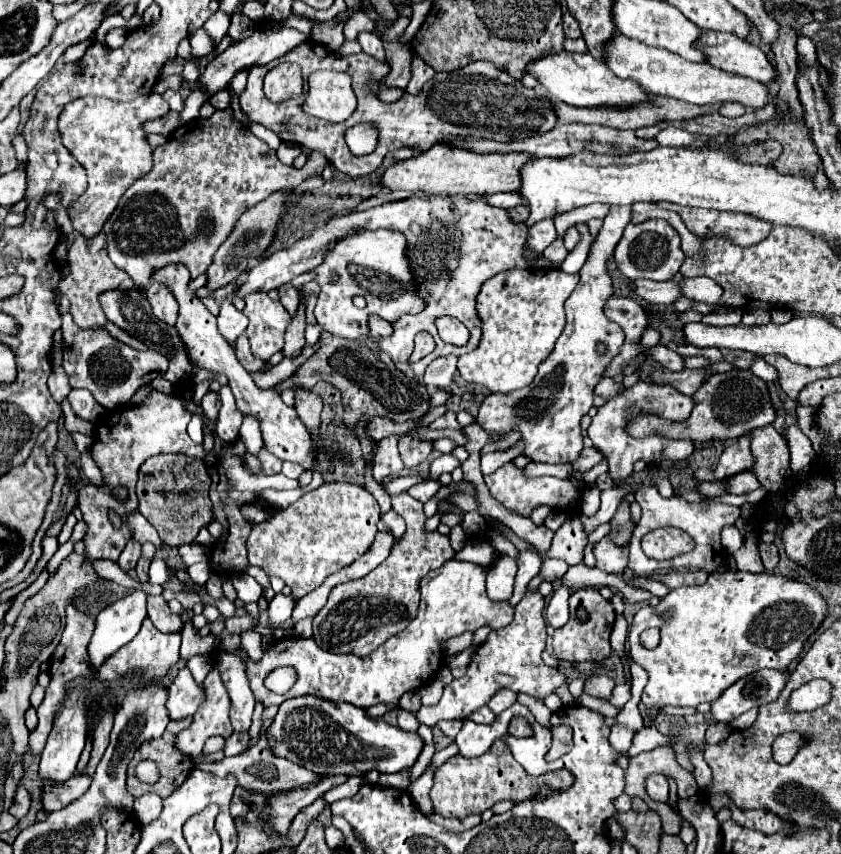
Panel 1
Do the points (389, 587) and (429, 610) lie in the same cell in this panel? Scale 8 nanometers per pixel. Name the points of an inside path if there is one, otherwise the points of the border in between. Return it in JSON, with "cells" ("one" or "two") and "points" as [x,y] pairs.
{"cells":"two","points":[[394,636],[398,632],[402,632],[404,628],[407,628],[410,622],[414,620],[421,600],[419,583],[426,574],[437,569]]}

